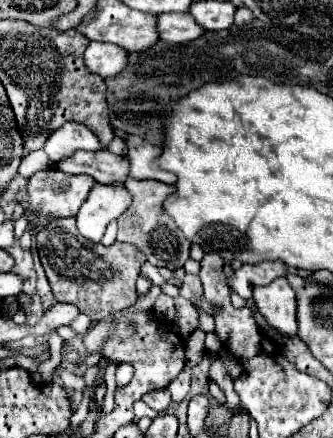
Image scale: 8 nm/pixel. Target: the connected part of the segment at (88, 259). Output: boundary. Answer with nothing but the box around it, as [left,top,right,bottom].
[36,218,146,322]

